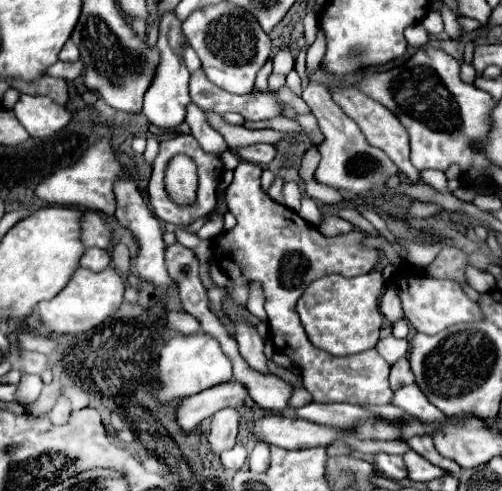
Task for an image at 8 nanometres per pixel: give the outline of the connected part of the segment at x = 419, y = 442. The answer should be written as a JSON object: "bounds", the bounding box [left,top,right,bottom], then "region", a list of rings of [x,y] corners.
{"bounds":[408,435,462,475],"region":[[[414,435],[414,437],[408,439],[408,445],[410,445],[416,453],[420,453],[424,459],[428,459],[430,463],[434,463],[434,465],[438,465],[438,467],[444,467],[444,469],[450,471],[450,473],[456,473],[456,475],[458,475],[458,473],[462,471],[460,465],[456,465],[452,459],[442,457],[442,455],[436,451],[434,441],[432,441],[432,437],[428,437],[428,435]]]}

